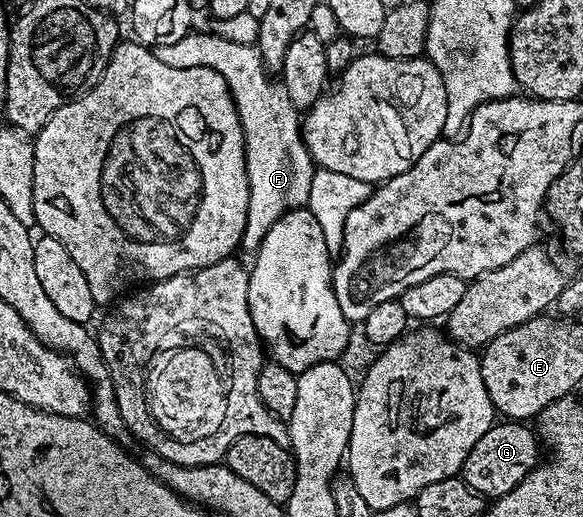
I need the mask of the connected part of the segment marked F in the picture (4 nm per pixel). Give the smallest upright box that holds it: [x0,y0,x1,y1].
[153,30,312,253]

